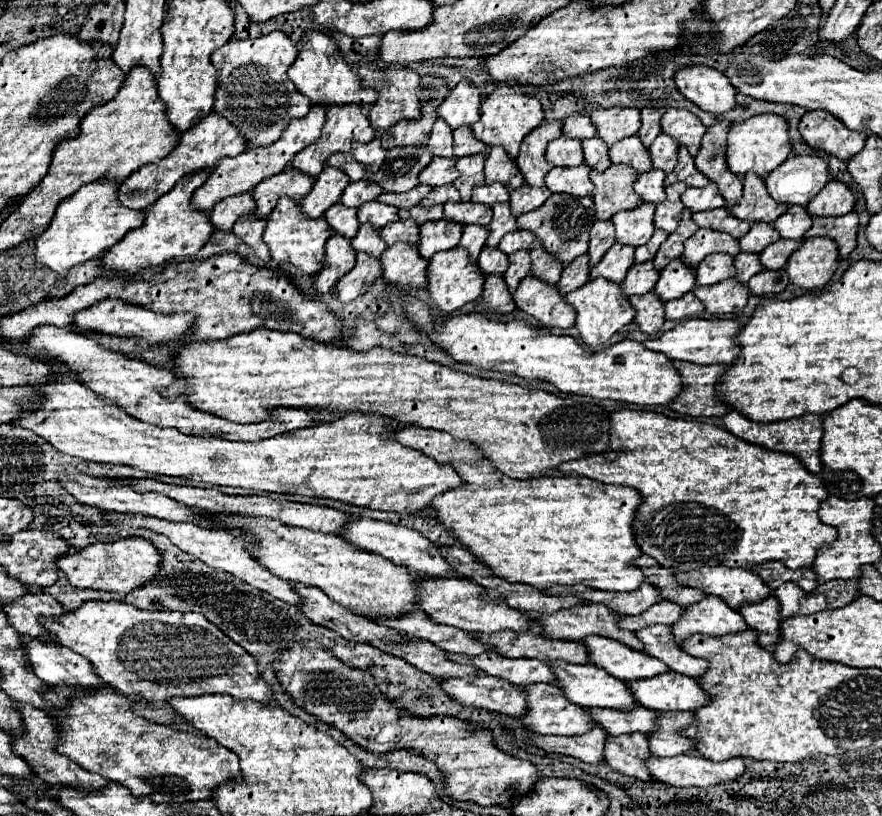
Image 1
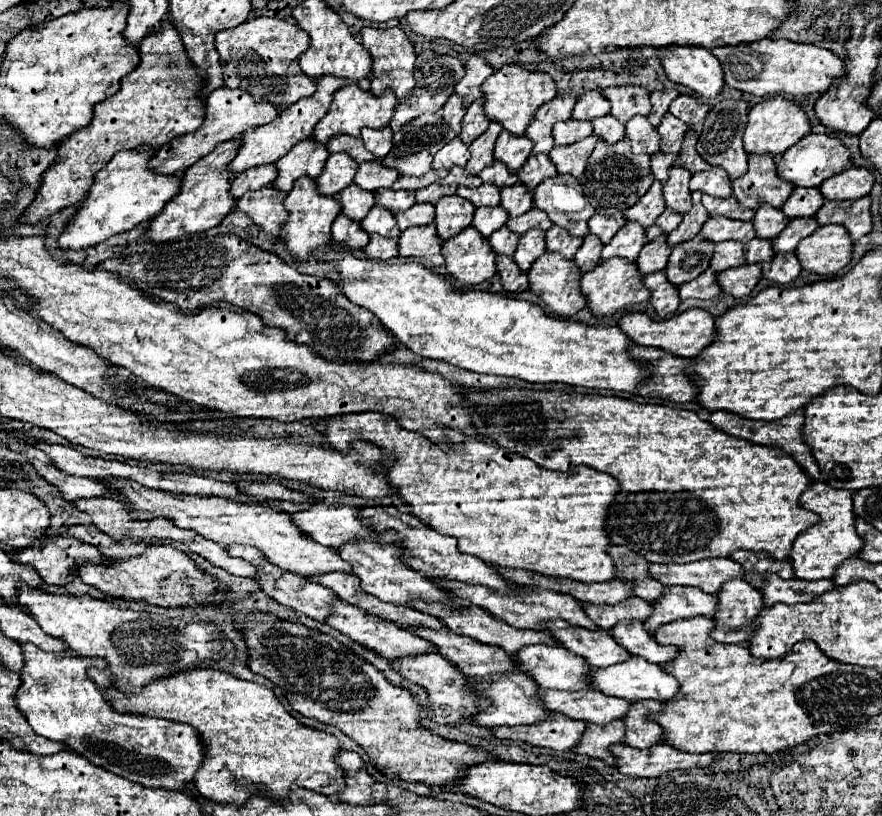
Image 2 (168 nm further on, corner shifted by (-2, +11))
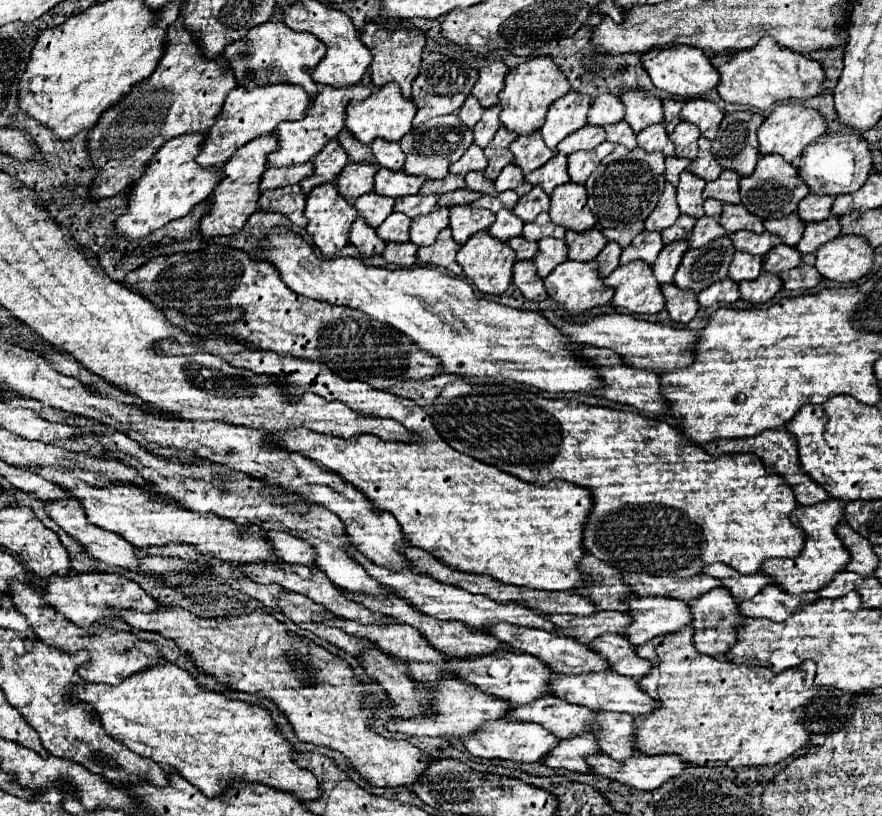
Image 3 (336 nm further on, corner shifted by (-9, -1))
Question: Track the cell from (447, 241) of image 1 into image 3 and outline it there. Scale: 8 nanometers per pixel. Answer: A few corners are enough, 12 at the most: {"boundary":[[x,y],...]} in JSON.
{"boundary":[[470,205],[450,207],[458,245],[488,229],[494,213]]}

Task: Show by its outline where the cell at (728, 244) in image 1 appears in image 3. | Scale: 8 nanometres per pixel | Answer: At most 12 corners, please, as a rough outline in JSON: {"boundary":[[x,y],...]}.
{"boundary":[[736,231],[730,237],[736,251],[766,255],[782,243],[780,235]]}

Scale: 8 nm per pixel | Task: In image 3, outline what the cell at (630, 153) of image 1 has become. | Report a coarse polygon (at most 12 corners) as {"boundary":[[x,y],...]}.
{"boundary":[[662,123],[642,129],[638,147],[650,153],[674,155]]}

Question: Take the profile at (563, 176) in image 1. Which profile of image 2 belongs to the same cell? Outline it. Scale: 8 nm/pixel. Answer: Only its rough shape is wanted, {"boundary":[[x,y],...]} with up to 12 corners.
{"boundary":[[591,135],[549,153],[559,175],[579,179],[597,139]]}

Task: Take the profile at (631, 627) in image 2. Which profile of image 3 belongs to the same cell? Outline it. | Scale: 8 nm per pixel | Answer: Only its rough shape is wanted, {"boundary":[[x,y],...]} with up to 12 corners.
{"boundary":[[604,633],[590,643],[612,671],[642,677],[650,661],[640,659],[626,637]]}

